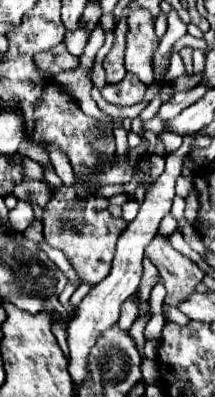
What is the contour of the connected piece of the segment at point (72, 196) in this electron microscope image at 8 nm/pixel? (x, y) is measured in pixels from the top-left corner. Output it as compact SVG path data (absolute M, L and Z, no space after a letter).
M75 182L73 186L59 186L43 210L43 234L47 242L67 254L73 268L87 284L97 284L109 274L117 238L125 228L123 220L119 220L121 224L113 224L107 210L107 198L97 198L95 190L97 188L89 192L89 188L81 188L81 182Z

